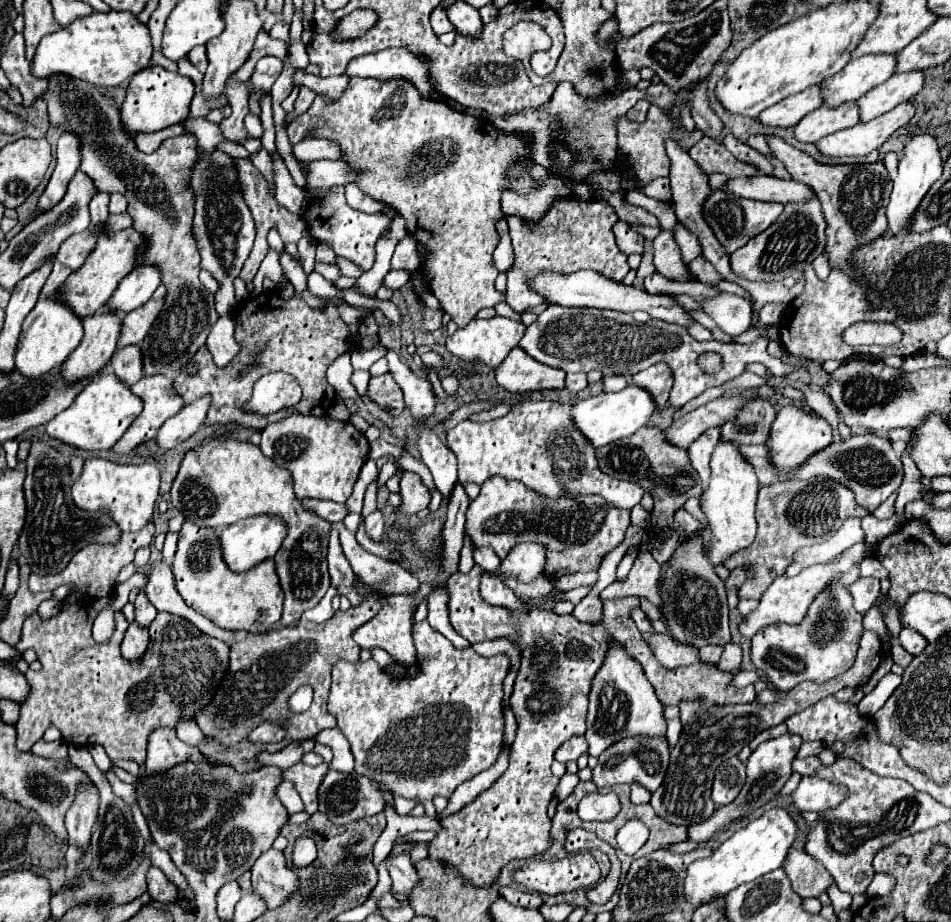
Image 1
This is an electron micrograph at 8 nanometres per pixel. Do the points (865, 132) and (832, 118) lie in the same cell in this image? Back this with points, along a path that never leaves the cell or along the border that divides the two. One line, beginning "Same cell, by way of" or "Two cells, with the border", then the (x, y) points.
Two cells, with the border (816, 144), (823, 137), (853, 127), (853, 125), (857, 125), (860, 122)

